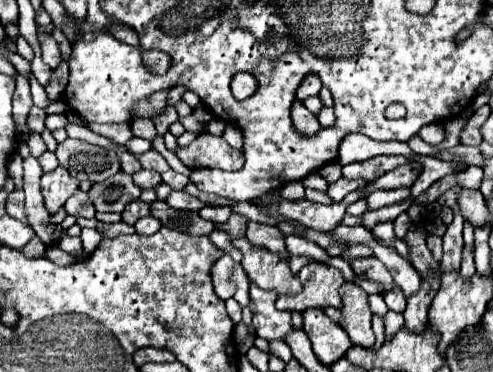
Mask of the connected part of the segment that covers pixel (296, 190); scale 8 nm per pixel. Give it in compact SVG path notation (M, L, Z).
M290 182L290 184L286 184L282 188L282 198L284 200L292 200L292 202L304 200L304 186L302 186L302 182Z

